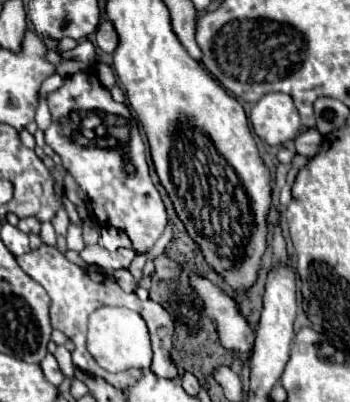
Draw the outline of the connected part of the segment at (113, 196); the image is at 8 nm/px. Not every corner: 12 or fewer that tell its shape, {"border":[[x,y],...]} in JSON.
{"border":[[97,75],[49,95],[45,143],[137,253],[167,225],[129,107]]}

